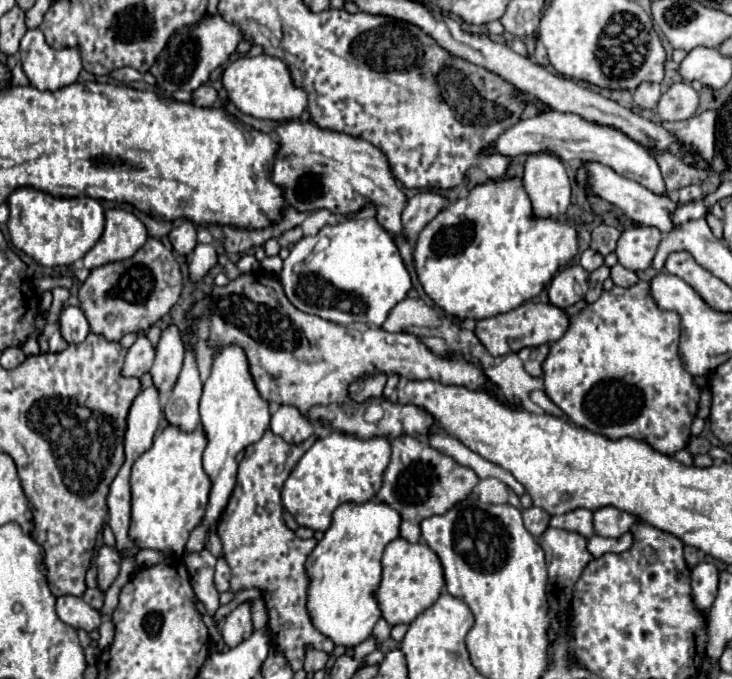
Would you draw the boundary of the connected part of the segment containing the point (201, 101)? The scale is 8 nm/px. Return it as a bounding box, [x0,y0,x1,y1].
[192,84,218,108]

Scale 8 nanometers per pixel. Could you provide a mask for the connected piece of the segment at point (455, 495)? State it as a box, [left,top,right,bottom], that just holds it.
[376,434,478,542]

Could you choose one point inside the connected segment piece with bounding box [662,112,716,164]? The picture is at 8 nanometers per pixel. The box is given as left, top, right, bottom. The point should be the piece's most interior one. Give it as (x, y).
(699, 131)

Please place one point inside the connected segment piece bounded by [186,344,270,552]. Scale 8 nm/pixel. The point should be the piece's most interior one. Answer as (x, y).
(233, 413)

